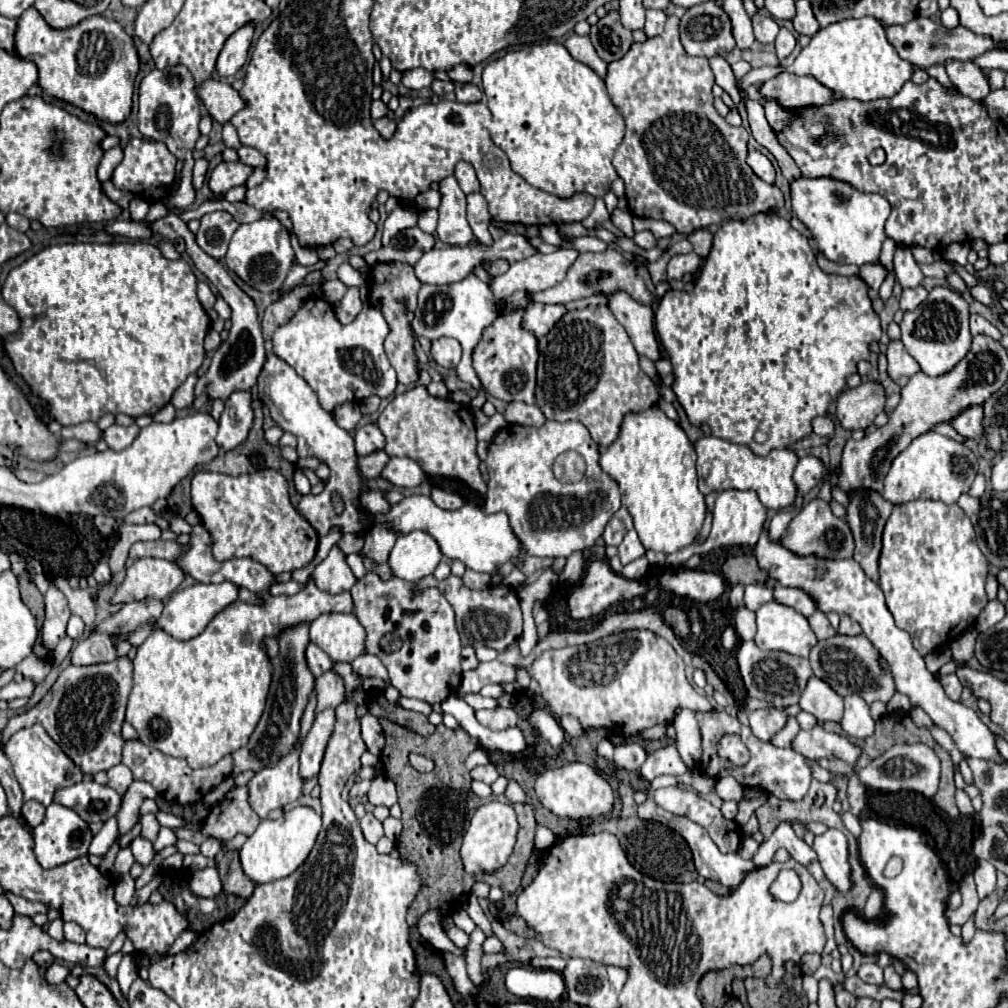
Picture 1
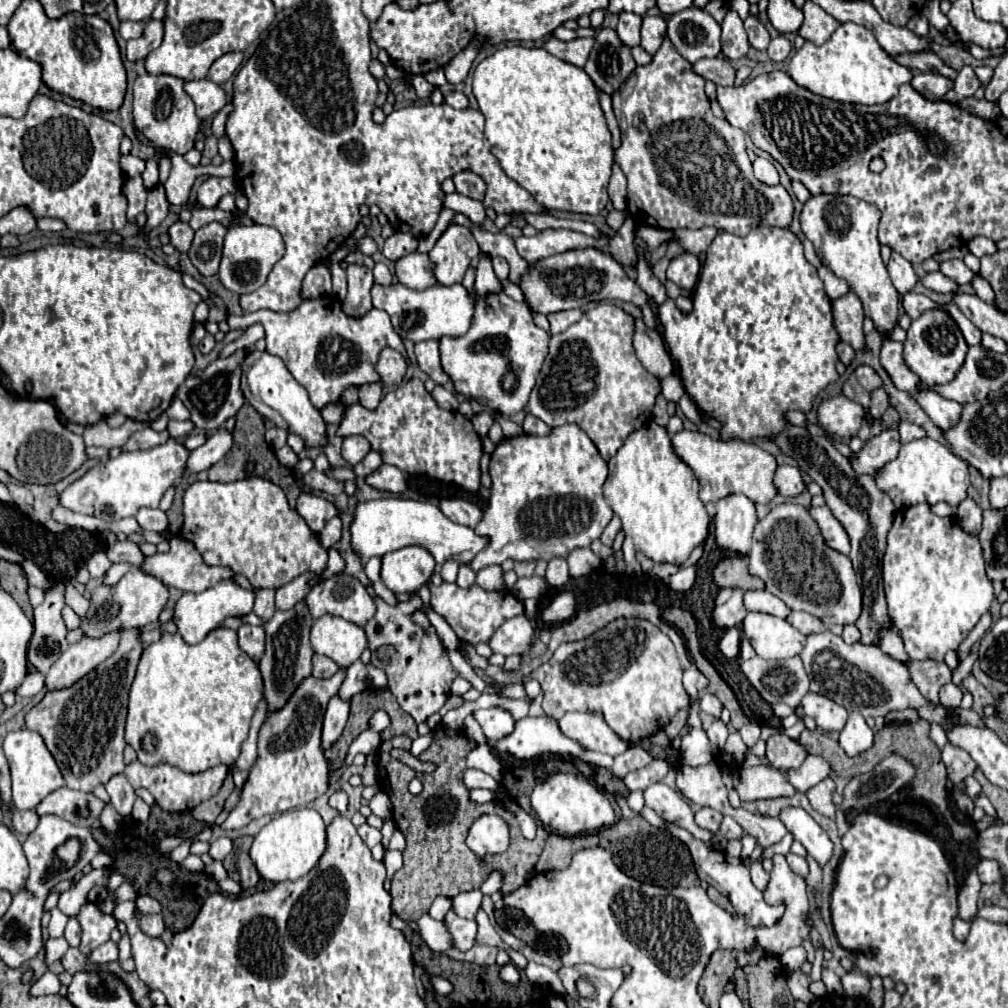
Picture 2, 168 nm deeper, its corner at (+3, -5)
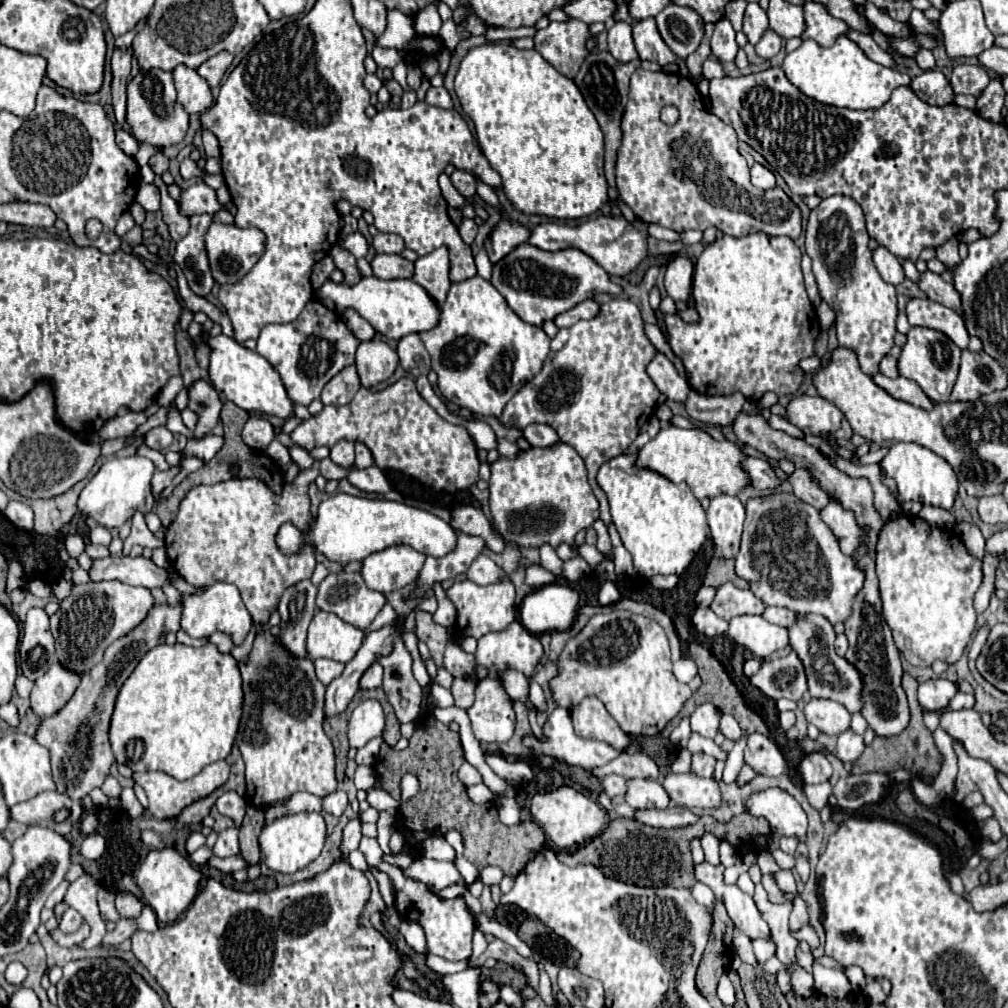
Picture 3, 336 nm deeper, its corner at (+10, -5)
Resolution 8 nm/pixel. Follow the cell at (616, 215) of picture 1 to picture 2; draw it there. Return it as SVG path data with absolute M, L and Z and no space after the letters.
M637 247L637 257L639 257L639 263L637 263L637 283L639 283L639 287L641 287L649 297L655 299L657 305L661 305L661 303L667 299L665 285L659 283L659 279L655 279L653 271L647 267L647 263L645 263L643 253L641 253L639 247Z

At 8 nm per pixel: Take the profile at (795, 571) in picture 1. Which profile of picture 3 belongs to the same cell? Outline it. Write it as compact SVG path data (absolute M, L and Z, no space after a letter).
M792 493L780 495L780 505L762 505L764 499L750 499L746 503L746 523L742 535L742 547L736 557L736 573L738 577L750 583L750 589L756 597L760 597L766 605L788 607L800 615L822 615L832 625L838 621L846 621L850 615L850 605L854 593L864 583L862 573L854 567L852 557L846 557L838 549L836 537L830 533L828 525L818 517L818 509L808 503L802 503Z

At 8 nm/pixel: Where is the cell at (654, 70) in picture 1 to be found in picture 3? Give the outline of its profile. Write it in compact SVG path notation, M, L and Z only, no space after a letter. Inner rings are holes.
M636 69L630 79L630 95L620 121L622 129L622 145L618 149L616 159L616 187L620 199L634 211L634 215L644 223L656 223L674 231L682 229L698 229L716 227L718 231L744 237L752 231L764 231L768 235L786 235L796 239L802 229L800 209L790 201L790 197L780 189L762 191L750 183L750 173L746 159L738 153L738 137L736 131L706 111L702 103L702 95L698 93L692 79L682 77L678 73L664 71L646 71ZM666 105L678 105L678 121L674 125L666 125L660 119L660 111Z

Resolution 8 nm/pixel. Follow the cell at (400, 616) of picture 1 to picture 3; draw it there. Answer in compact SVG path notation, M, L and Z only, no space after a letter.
M396 639L392 651L388 655L380 655L376 659L384 667L384 693L394 707L394 713L400 723L416 721L422 713L424 691L418 685L412 673L412 655L404 645L404 639Z

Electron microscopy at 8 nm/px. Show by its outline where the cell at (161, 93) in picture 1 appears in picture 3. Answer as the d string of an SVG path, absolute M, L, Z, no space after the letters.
M152 69L152 71L144 71L144 73L140 71L128 83L126 121L130 123L134 137L140 139L142 143L170 147L170 145L178 145L184 139L190 119L188 119L188 113L184 111L184 107L176 101L172 73L162 71L162 69Z

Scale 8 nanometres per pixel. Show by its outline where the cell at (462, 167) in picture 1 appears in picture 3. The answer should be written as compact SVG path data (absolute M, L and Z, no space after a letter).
M456 169L456 171L450 175L450 179L452 179L452 185L454 185L466 199L476 197L476 177L474 177L474 175Z

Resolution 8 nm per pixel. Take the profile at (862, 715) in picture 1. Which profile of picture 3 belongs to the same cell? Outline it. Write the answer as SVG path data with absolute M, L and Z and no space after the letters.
M846 729L844 733L838 735L838 745L836 745L836 757L840 761L856 761L864 751L864 741L862 735L854 733L852 729Z

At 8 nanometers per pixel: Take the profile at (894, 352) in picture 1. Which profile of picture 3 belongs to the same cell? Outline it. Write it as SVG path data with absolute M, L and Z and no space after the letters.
M894 345L892 349L890 349L890 353L882 359L882 363L880 363L880 373L882 375L886 375L886 377L890 377L890 379L896 379L898 377L898 353L900 353L900 349Z

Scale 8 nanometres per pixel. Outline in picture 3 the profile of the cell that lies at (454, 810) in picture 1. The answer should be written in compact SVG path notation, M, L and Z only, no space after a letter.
M428 717L412 735L408 749L392 751L386 743L382 743L374 773L382 789L394 799L398 799L398 777L404 773L416 773L420 779L418 795L410 801L400 801L400 809L396 813L398 829L404 835L412 855L418 855L420 845L428 837L446 837L450 831L458 831L464 837L464 857L478 867L478 873L488 865L498 865L504 875L518 875L546 843L546 835L534 821L522 821L514 827L500 823L498 807L492 801L486 805L472 803L466 795L466 787L456 777L456 771L462 763L464 751L460 735L450 731L434 717Z

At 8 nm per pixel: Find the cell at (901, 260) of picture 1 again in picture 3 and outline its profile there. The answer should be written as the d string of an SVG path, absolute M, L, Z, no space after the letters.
M878 247L874 251L874 263L876 263L876 269L880 271L882 279L890 285L900 285L906 277L904 277L904 271L902 271L902 263L888 251L888 249L882 249Z

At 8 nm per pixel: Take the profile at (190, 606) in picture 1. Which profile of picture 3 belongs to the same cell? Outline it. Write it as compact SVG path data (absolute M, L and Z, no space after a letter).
M218 581L200 595L182 595L180 625L192 639L210 637L214 631L222 631L222 633L230 633L230 637L234 637L234 643L240 645L252 627L252 617L250 613L246 613L246 607L242 605L238 589L230 583Z

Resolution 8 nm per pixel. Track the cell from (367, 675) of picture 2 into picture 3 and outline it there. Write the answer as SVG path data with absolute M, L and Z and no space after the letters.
M374 663L360 677L360 689L376 689L380 685L382 685L382 667L378 663Z

